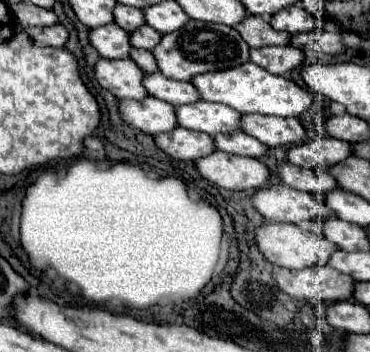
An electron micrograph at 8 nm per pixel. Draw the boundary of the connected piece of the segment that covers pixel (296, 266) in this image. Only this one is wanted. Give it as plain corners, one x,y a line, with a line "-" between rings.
265,222
253,232
253,240
261,254
275,266
289,268
289,270
301,270
307,266
317,266
325,264
327,258
337,250
335,244
327,242
323,236
311,234
309,230
297,226
297,224
287,224
287,222

